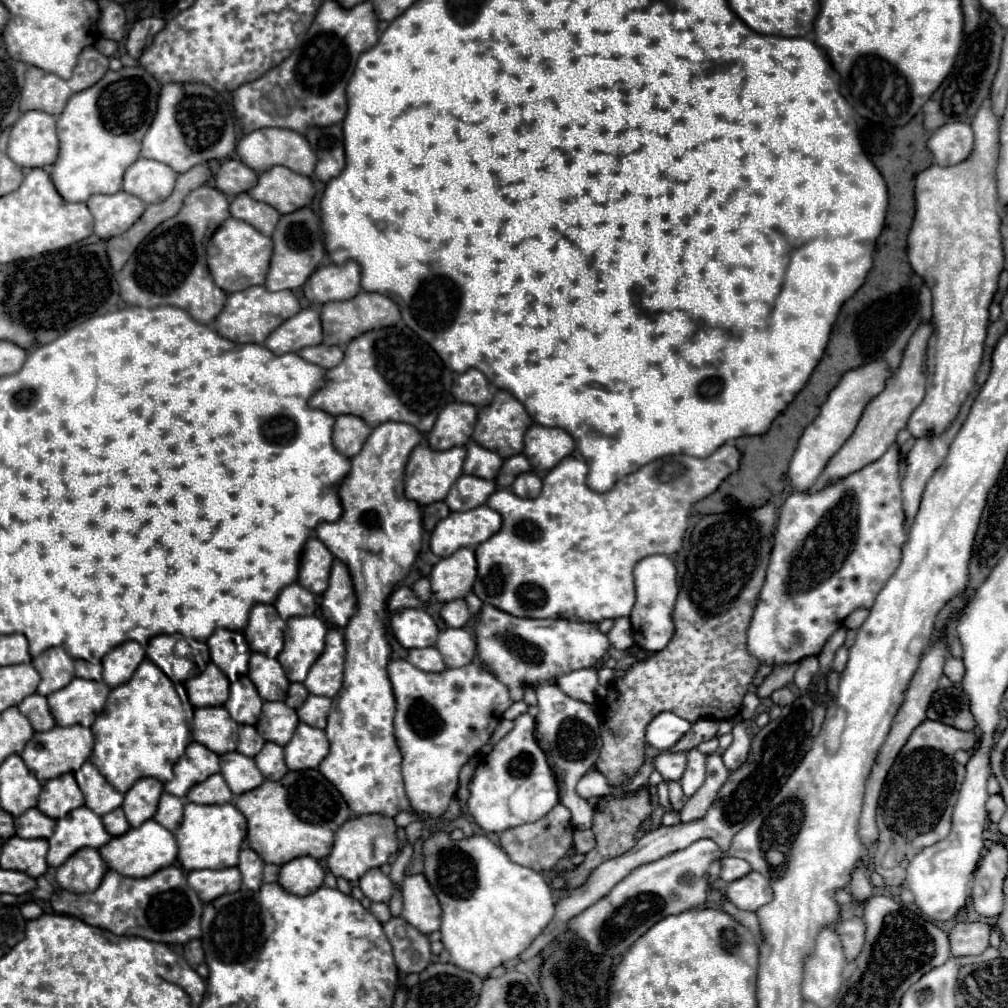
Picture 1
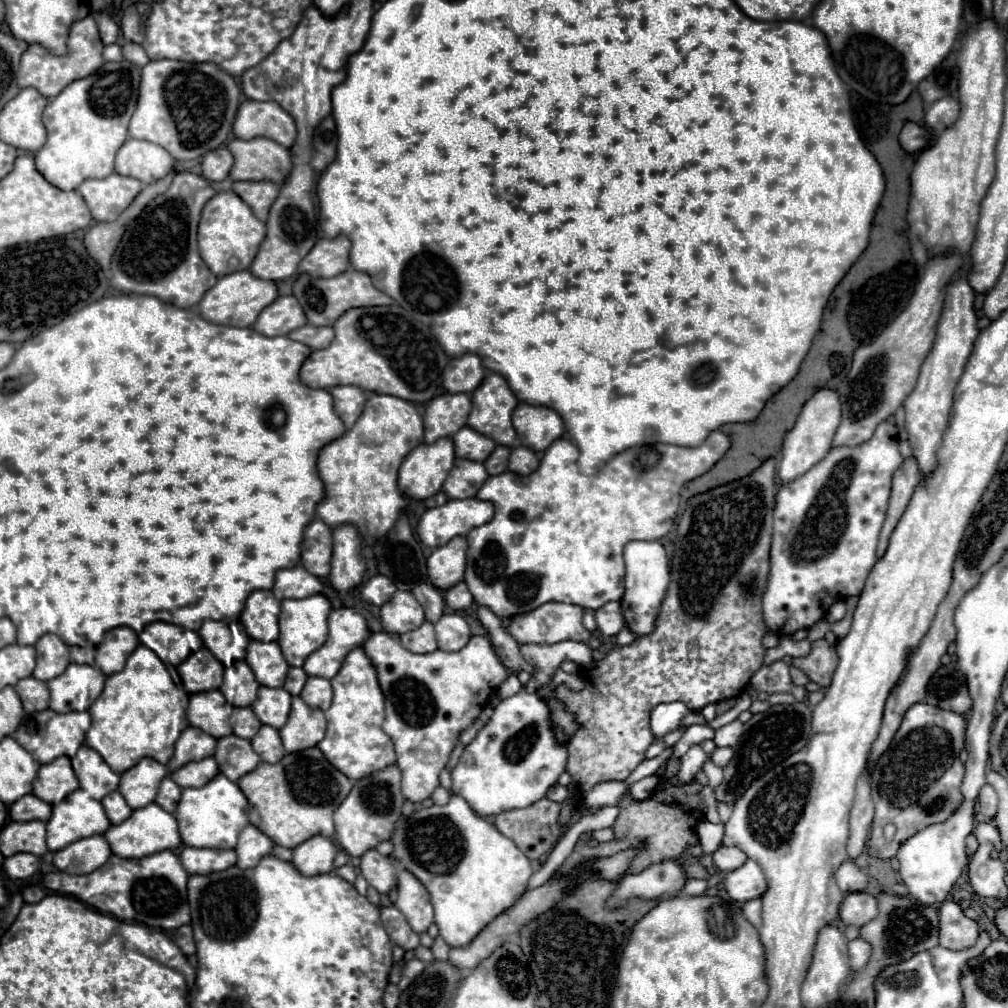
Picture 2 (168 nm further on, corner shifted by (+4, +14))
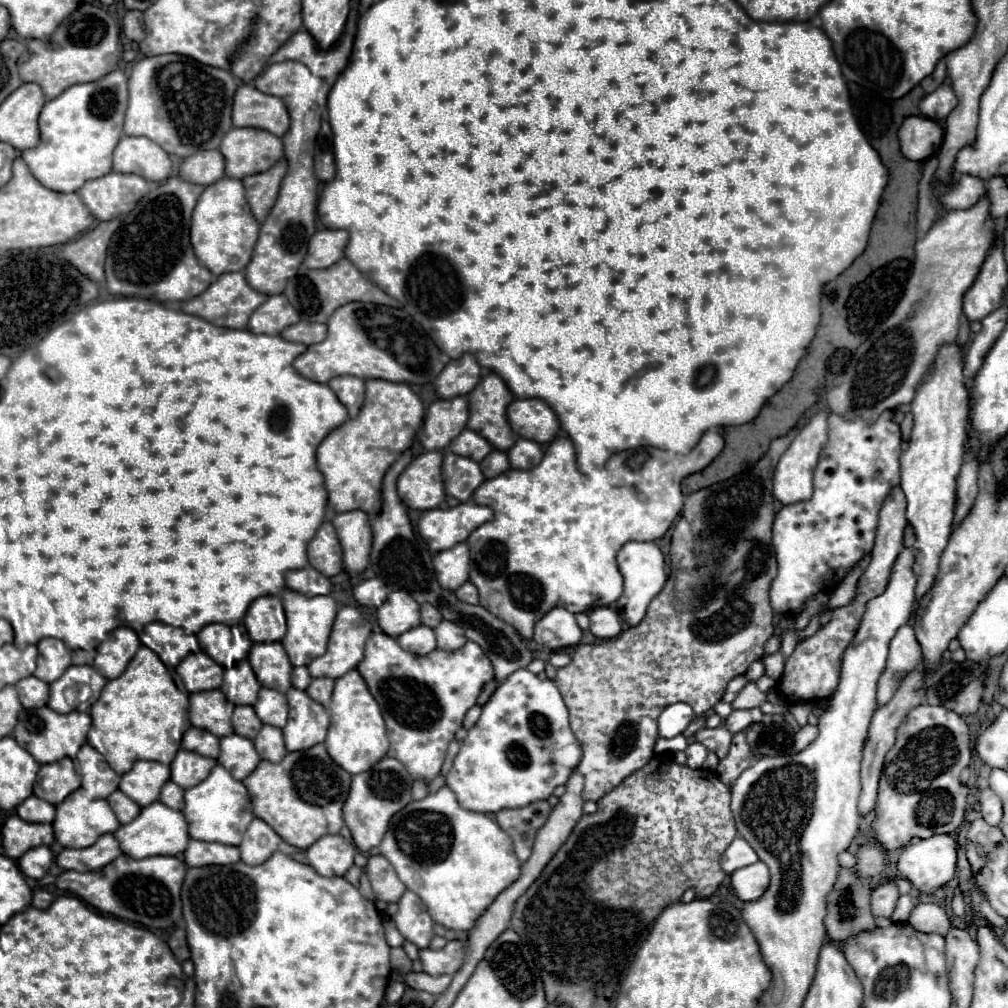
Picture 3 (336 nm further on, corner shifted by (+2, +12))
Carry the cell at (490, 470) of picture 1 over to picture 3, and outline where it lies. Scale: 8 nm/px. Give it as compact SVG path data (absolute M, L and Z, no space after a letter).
M468 428L456 440L452 440L448 448L458 456L466 456L476 462L480 462L486 454L492 452L492 444L488 444L488 440L484 440L478 432L472 432Z

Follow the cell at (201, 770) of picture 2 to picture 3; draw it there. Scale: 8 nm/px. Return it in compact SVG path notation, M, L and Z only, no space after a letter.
M180 750L170 764L172 782L176 782L184 790L192 788L192 786L200 784L200 780L206 780L208 772L212 772L214 766L216 766L214 758L204 758L196 752Z

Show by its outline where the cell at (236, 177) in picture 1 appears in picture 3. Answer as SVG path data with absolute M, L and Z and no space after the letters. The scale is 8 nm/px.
M218 150L208 152L196 152L196 156L190 156L180 166L180 178L194 182L194 184L214 184L216 180L224 178L224 156L220 156Z

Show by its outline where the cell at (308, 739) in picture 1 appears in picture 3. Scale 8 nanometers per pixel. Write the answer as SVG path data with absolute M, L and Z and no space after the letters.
M290 688L286 692L290 714L288 724L282 728L288 752L312 748L324 742L330 716L322 704L316 704L306 692Z

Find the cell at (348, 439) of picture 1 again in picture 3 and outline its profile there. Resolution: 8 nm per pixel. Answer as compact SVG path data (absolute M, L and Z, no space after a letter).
M340 376L332 378L328 382L328 386L336 392L338 400L346 406L348 416L356 418L364 404L364 380L360 380L356 376L342 376L342 378L346 378L346 380L340 380Z

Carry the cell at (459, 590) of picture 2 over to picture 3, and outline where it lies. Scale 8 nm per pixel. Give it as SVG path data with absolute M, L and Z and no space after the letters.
M466 582L462 584L458 590L456 590L456 596L458 600L466 602L466 604L478 604L478 592L476 592L476 586L472 582Z

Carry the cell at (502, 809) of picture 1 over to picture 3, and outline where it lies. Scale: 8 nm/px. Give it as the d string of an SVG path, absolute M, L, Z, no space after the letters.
M526 668L516 670L502 682L492 698L482 706L480 720L468 730L454 766L446 776L446 786L456 794L462 808L482 814L496 814L504 808L522 808L536 800L546 800L556 786L566 784L568 776L580 762L580 744L570 732L568 710L552 680L540 680Z

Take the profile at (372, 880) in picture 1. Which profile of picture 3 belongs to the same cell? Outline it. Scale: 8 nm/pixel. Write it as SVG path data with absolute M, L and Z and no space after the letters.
M370 856L366 864L366 876L374 890L376 900L382 902L398 902L404 894L406 886L396 876L392 864L384 856Z

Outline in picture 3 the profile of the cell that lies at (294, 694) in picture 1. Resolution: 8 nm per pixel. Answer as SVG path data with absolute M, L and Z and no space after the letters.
M306 666L294 668L294 672L292 672L292 686L294 686L294 688L306 690L310 682L312 682L312 676L310 676L310 672L308 672Z

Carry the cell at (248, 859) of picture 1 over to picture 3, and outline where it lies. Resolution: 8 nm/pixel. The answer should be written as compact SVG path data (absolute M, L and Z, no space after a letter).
M254 818L248 826L242 844L238 846L242 854L242 862L250 866L264 864L276 850L284 854L294 854L296 848L284 842L264 820Z

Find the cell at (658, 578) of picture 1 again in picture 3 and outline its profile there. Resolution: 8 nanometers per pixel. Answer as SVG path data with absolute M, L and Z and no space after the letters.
M628 542L618 552L618 564L624 576L624 594L618 598L616 608L622 616L622 622L628 628L632 628L644 620L650 602L660 594L660 590L664 588L668 580L666 566L664 566L664 554L660 552L660 548L654 542Z

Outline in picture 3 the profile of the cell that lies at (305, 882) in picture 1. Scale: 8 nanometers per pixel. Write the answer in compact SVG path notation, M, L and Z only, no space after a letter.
M340 834L322 836L306 850L308 864L320 876L344 876L346 870L354 864L354 854L354 844Z

